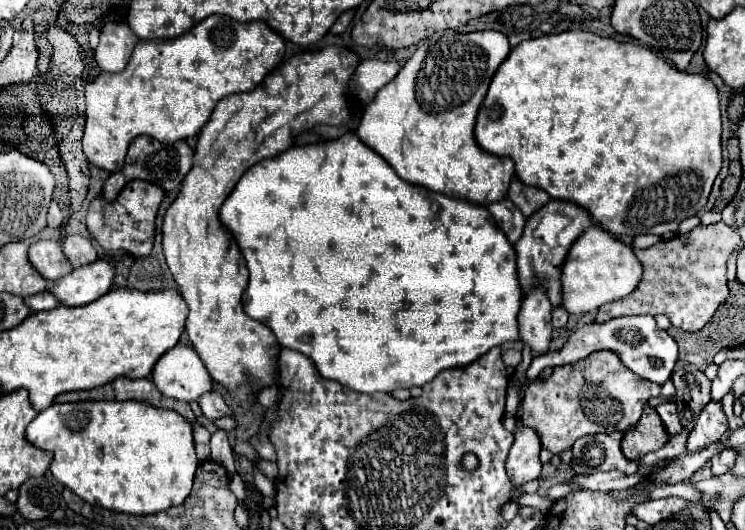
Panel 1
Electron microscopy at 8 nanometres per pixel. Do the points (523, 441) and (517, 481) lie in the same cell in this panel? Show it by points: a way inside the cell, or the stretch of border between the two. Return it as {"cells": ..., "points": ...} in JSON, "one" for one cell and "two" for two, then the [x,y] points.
{"cells":"one","points":[[522,458]]}

